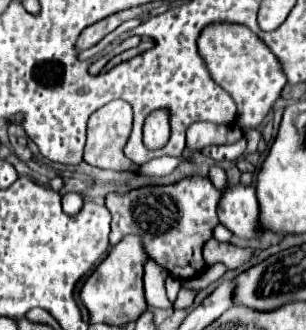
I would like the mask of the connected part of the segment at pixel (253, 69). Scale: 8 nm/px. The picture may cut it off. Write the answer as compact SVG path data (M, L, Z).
M232 23L206 25L197 39L197 46L214 83L234 99L238 107L238 127L250 131L262 125L286 85L284 73L268 47L264 47L249 28Z

